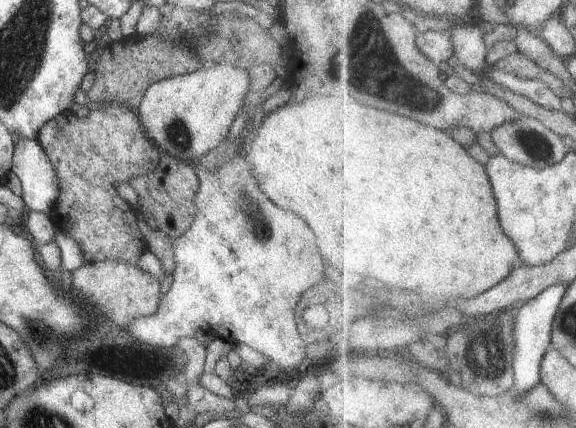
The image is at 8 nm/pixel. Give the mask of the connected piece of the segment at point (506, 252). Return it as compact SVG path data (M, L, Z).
M325 89L319 96L314 96L298 102L291 100L284 106L269 112L260 128L252 134L256 136L250 144L250 152L246 160L252 164L254 176L262 188L262 192L280 208L298 214L316 235L320 254L326 264L330 264L330 273L336 270L352 270L364 276L376 276L378 280L396 286L416 290L420 294L444 296L444 298L476 298L490 288L494 288L506 280L522 261L519 246L502 228L500 220L499 198L492 184L491 174L487 166L478 162L456 137L445 130L424 124L409 116L404 116L386 109L374 108L360 102L354 96L336 93Z

